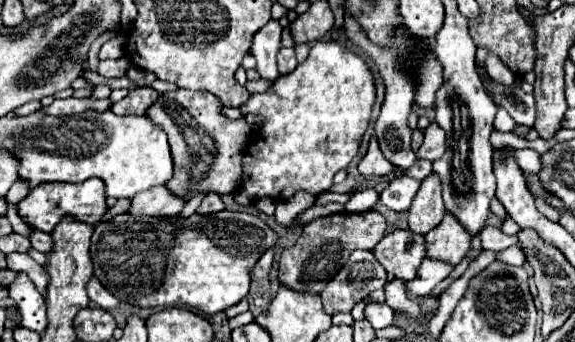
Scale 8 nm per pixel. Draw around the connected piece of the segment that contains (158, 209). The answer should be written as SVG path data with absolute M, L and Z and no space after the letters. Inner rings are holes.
M159 185L155 189L137 193L135 197L131 197L131 207L127 213L139 217L173 217L179 215L183 209L185 201L175 197L165 185Z

